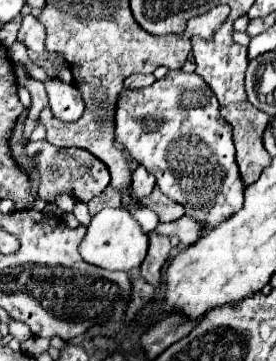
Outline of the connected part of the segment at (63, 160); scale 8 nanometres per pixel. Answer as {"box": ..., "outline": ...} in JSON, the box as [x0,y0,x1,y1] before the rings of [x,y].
{"box":[26,141,110,203],"outline":[[[40,141],[40,143],[28,143],[26,145],[26,155],[32,161],[32,165],[36,167],[38,175],[40,175],[38,197],[48,201],[48,203],[54,203],[56,197],[62,195],[62,193],[88,203],[92,197],[100,195],[110,183],[108,167],[100,159],[96,159],[90,151],[60,149],[60,147],[50,145],[48,141]]]}

